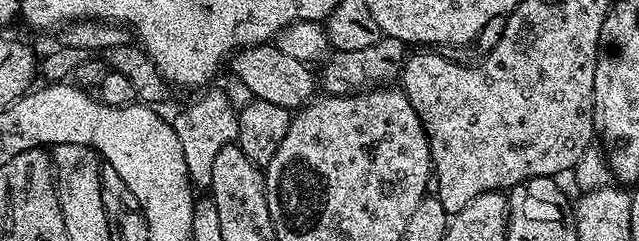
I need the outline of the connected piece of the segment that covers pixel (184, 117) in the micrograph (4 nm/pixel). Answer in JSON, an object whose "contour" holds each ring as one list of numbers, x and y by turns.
{"contour":[[216,86,216,94,203,93,200,100,172,118,175,135,186,159,187,174,197,189,211,187,214,158,224,146,236,142,239,115,227,94,226,87]]}

